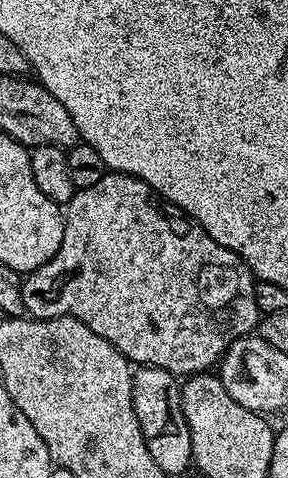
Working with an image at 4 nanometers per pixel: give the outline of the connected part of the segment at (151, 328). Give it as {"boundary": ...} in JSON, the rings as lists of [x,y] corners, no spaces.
{"boundary":[[[114,171],[106,173],[102,181],[97,181],[95,185],[79,188],[76,196],[66,205],[62,245],[58,245],[58,253],[54,253],[54,257],[50,257],[46,265],[29,271],[23,276],[22,301],[25,312],[34,319],[57,319],[63,315],[69,315],[82,321],[82,325],[94,329],[98,337],[106,337],[106,341],[110,341],[110,345],[114,345],[114,349],[121,351],[133,365],[157,367],[166,369],[174,376],[187,377],[211,372],[235,339],[241,339],[243,335],[253,334],[257,330],[261,313],[258,309],[258,301],[254,301],[256,284],[257,280],[251,269],[233,251],[218,245],[218,241],[214,241],[214,237],[210,237],[206,229],[198,226],[183,211],[173,209],[163,199],[157,197],[150,189],[150,185],[146,185],[146,181]]]}

